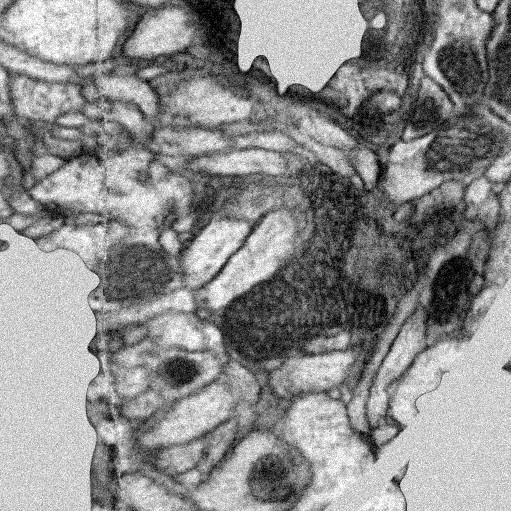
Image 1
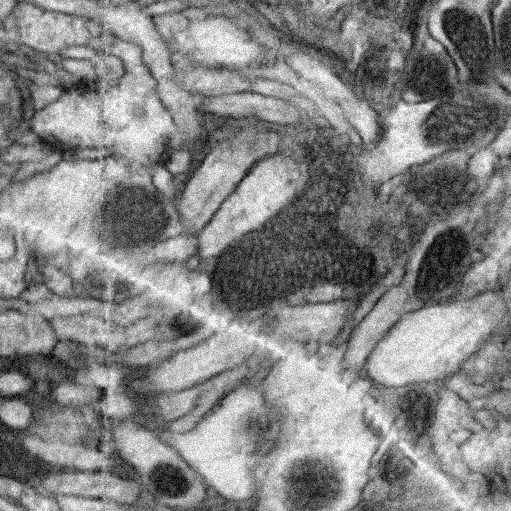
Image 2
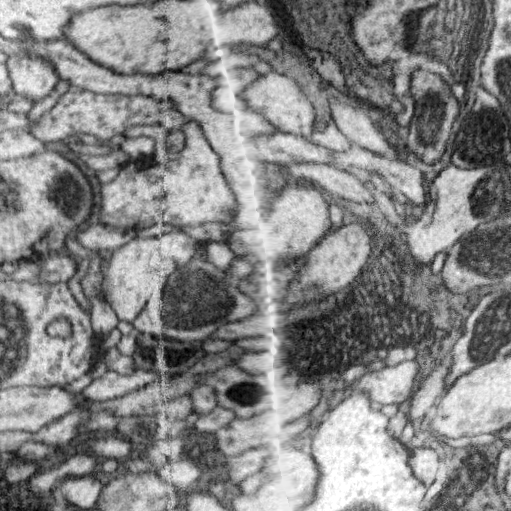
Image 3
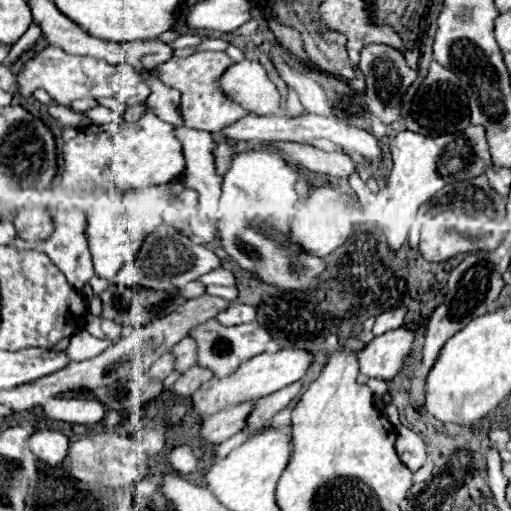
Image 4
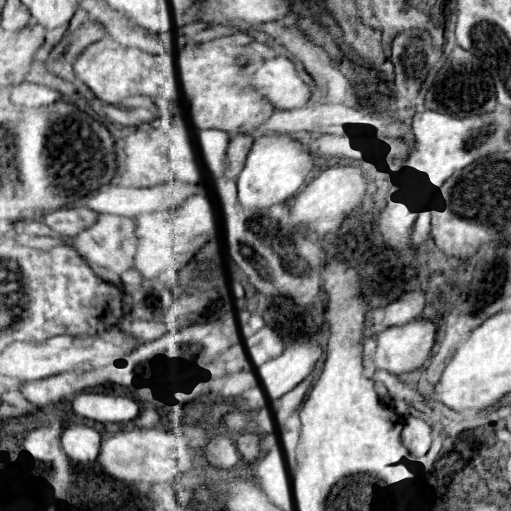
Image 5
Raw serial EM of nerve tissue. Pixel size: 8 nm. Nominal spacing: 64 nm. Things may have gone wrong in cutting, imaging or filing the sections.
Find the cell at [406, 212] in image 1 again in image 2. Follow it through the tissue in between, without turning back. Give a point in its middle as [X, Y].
[390, 185]

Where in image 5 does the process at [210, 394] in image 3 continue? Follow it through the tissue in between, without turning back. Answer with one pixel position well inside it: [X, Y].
[236, 355]

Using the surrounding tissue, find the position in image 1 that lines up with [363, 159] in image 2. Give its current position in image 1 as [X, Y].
[365, 200]

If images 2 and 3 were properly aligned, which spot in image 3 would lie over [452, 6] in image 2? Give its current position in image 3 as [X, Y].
[506, 55]

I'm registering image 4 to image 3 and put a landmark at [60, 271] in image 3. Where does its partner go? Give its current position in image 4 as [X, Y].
[26, 232]

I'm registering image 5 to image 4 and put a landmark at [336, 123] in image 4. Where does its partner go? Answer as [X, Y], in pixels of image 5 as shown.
[359, 111]

